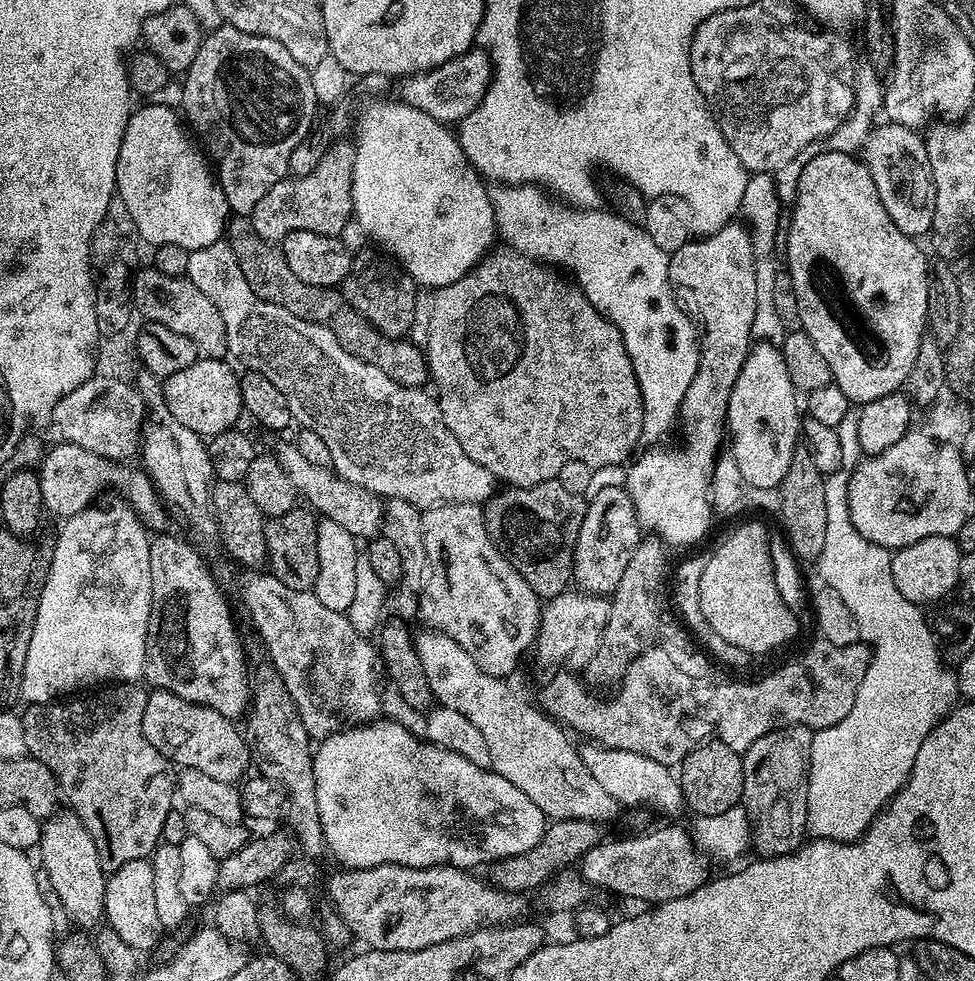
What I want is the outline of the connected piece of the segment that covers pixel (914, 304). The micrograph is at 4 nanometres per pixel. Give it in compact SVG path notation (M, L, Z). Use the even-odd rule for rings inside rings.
M823 150L817 156L809 155L804 168L799 169L797 196L791 205L792 221L786 224L788 234L788 248L786 251L786 271L794 282L794 294L798 298L798 314L800 315L800 328L808 335L810 342L818 346L822 358L830 366L830 374L833 381L846 394L846 398L856 406L863 406L874 402L874 398L882 398L891 392L899 392L904 388L906 378L910 374L910 366L914 366L914 358L918 355L918 346L926 335L928 322L928 278L930 275L930 260L924 257L924 252L919 248L917 241L903 233L894 224L890 214L879 200L878 189L874 184L871 174L865 163L855 155L846 152L833 152Z

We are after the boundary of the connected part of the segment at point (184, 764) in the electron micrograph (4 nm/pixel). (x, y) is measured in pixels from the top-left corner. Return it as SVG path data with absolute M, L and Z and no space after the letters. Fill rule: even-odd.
M161 688L148 692L146 710L142 710L142 730L154 750L181 769L202 770L217 782L233 785L243 781L250 768L249 741L236 727L233 721L218 714L218 710L186 702L186 698L178 698L178 694L170 694Z

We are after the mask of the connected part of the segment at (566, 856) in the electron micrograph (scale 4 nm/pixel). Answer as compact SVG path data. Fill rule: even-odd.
M552 820L545 827L538 846L526 850L526 854L507 856L505 860L495 861L491 865L491 883L502 892L529 894L537 888L543 889L553 878L575 865L591 848L601 843L601 825L594 820Z

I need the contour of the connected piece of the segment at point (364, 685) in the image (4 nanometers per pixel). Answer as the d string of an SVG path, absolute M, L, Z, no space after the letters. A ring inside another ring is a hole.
M252 574L248 581L244 584L244 604L248 607L248 612L252 615L252 624L256 627L258 635L264 639L264 648L268 651L271 667L276 669L278 675L284 679L286 690L290 694L290 698L294 702L294 706L298 710L298 714L302 718L302 722L306 726L309 737L313 741L319 742L325 740L327 736L333 736L335 732L340 731L341 728L351 725L353 722L371 722L381 715L382 712L382 692L380 696L380 676L382 680L382 672L378 667L378 648L375 643L372 644L365 633L354 630L351 620L342 612L335 612L329 607L322 606L318 602L318 598L312 590L303 592L302 590L294 590L290 586L286 586L277 576L265 574L265 576L256 576L260 574Z

